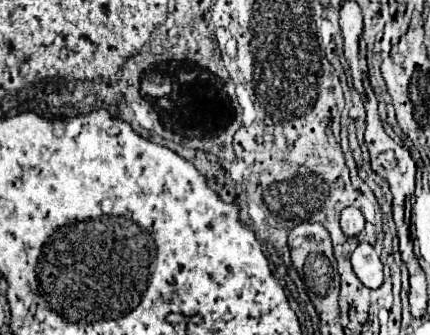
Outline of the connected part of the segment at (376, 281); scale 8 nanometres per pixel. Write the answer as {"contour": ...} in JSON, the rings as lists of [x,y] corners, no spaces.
{"contour":[[[360,243],[352,253],[352,267],[354,267],[356,277],[368,289],[378,289],[384,283],[382,261],[380,261],[380,255],[376,253],[374,245]]]}

